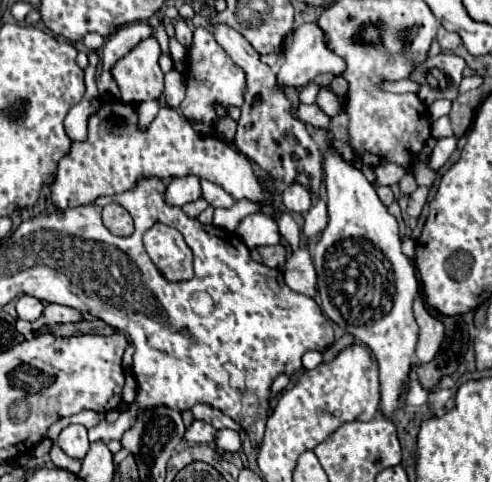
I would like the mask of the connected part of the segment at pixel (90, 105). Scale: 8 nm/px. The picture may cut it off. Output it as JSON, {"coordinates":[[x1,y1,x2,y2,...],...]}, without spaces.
{"coordinates":[[89,51,89,67,85,69,85,85,87,85,87,95,81,103,77,103,65,117,65,133,73,141,83,141,87,137,87,117,97,109,99,105,99,91,95,85,95,69,99,63,97,51]]}

